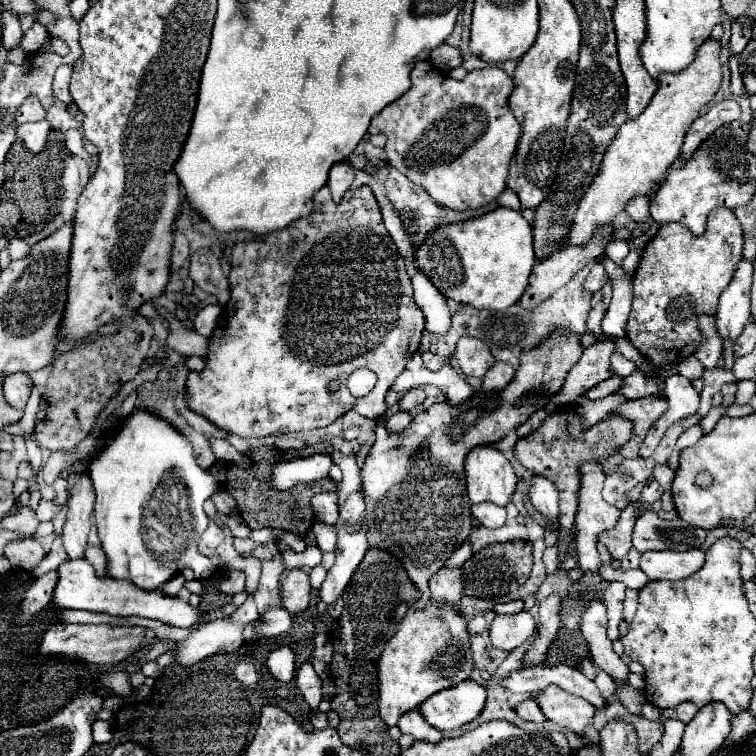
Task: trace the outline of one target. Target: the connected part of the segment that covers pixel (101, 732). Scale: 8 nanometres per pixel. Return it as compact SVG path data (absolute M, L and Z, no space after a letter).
M95 721L93 723L93 737L95 743L107 743L113 737L113 729L109 721Z

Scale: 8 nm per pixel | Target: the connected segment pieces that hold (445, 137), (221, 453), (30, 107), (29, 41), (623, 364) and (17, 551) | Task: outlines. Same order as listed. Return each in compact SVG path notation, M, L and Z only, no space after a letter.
M419 61L411 71L409 91L371 119L369 133L387 135L385 153L391 167L407 175L415 185L421 185L437 203L443 203L449 209L481 207L497 199L505 189L509 161L515 153L521 133L521 125L509 109L511 91L513 79L499 67L471 71L463 81L457 81L445 73L439 73L433 63Z
M209 439L211 441L211 449L217 455L217 459L221 463L235 463L239 467L249 467L251 459L245 457L241 451L237 451L235 447L231 447L231 443L227 439Z
M29 97L29 99L21 105L21 109L17 111L17 115L15 115L15 125L25 123L25 121L41 121L41 119L45 119L45 109L41 107L41 103L39 103L37 99Z
M35 23L29 31L23 33L23 37L21 37L21 41L19 41L19 47L21 47L25 53L35 53L35 51L41 49L41 45L45 43L45 39L47 39L45 27L39 25L39 23Z
M615 351L615 353L611 355L611 367L613 367L613 371L615 371L617 375L621 375L621 377L631 375L631 373L633 373L633 369L635 369L633 361L625 359L625 357L623 357L619 351Z
M15 539L5 545L5 557L15 569L29 571L45 557L45 551L35 539Z

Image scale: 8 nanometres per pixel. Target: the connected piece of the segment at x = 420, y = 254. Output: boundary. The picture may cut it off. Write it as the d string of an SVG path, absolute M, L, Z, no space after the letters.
M497 207L481 217L455 225L439 225L415 249L413 265L421 273L427 273L447 299L475 309L507 309L523 295L531 267L535 265L533 229L519 211Z

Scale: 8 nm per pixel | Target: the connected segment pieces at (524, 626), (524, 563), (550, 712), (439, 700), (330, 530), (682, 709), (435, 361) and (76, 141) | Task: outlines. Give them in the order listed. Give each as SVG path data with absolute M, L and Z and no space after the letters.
M527 611L515 615L497 615L489 627L489 637L493 647L513 651L515 647L523 645L535 633L535 629L535 619Z
M527 541L495 543L471 555L465 565L467 573L463 575L463 595L477 599L499 599L511 591L517 591L527 581L533 565L533 547Z
M549 685L537 699L537 703L549 721L557 723L559 727L571 729L579 737L583 737L585 727L593 723L595 707L589 701L563 691L557 685Z
M467 679L435 693L419 707L419 711L435 729L453 731L477 719L485 707L485 701L487 689L481 683Z
M317 521L313 525L313 533L315 533L317 547L321 551L335 551L337 549L337 527L335 525L329 526L323 521Z
M685 701L683 705L677 705L677 707L673 709L662 710L660 719L679 719L679 721L683 721L683 723L689 723L689 721L695 717L697 711L699 711L697 705L691 705L689 701Z
M431 351L421 353L421 357L423 357L425 367L427 367L427 369L431 369L431 371L439 371L445 363L449 363L449 361L451 361L451 357L437 357L437 355L435 355L435 353L431 353Z
M70 129L64 136L67 149L74 155L87 159L91 163L91 155L84 149L82 135L76 129Z

